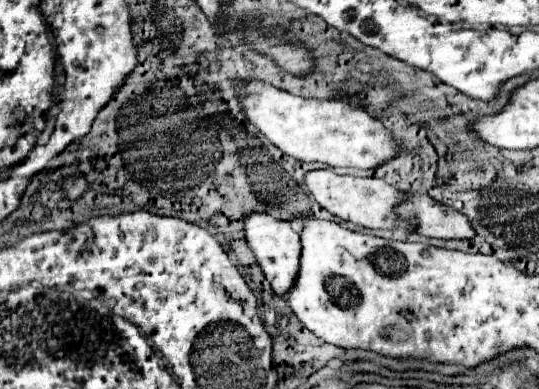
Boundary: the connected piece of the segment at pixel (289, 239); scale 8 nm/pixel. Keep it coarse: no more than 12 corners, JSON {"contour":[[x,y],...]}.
{"contour":[[254,212],[246,240],[278,296],[300,270],[290,222]]}

